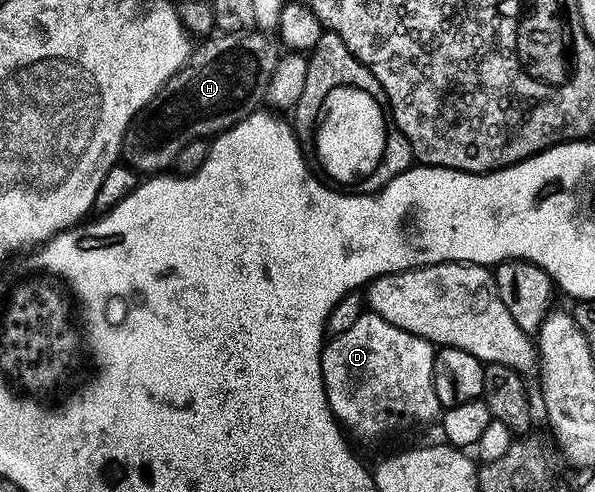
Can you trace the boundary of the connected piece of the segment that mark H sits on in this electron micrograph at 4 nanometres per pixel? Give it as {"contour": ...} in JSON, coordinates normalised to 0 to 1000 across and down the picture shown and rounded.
{"contour":[[[430,57],[415,63],[413,69],[370,67],[336,83],[341,87],[326,96],[311,132],[271,177],[247,222],[239,226],[213,262],[213,272],[207,278],[205,327],[235,356],[259,358],[292,339],[299,331],[301,311],[319,289],[360,283],[361,274],[373,272],[408,240],[430,230],[434,215],[429,213],[447,193],[452,154],[459,138],[466,138],[466,122],[472,108],[471,87],[455,75],[454,67]]]}

